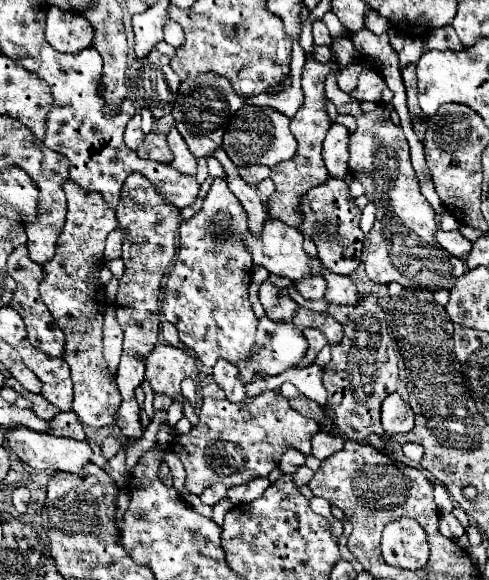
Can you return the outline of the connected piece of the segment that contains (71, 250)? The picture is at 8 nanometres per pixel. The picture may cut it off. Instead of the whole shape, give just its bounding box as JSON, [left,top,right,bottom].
[40,180,122,428]

